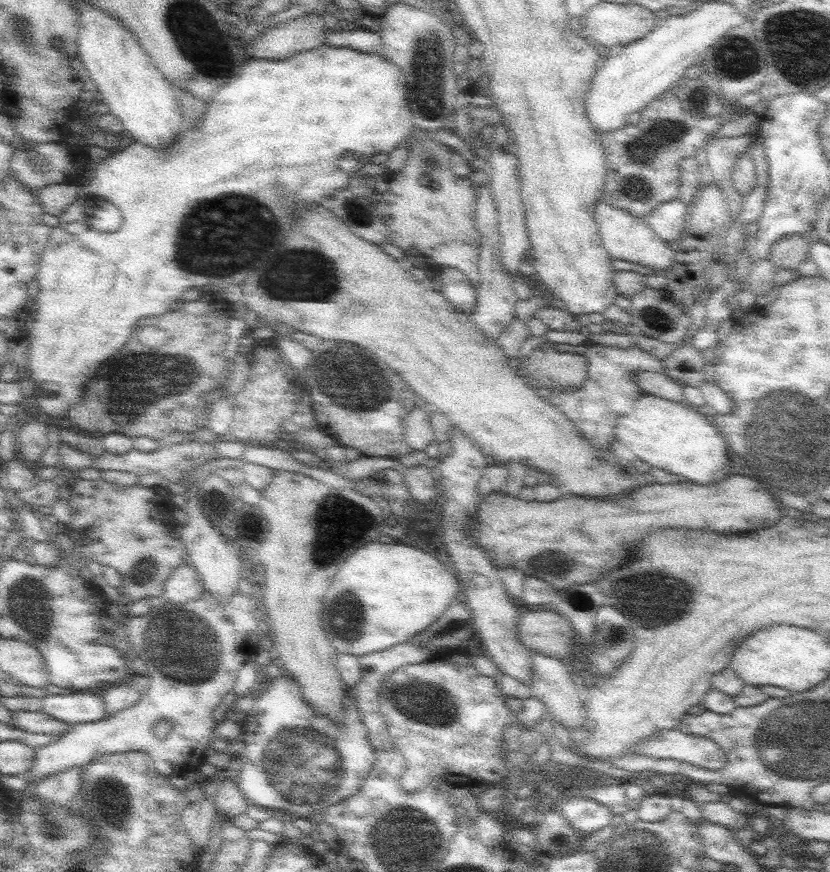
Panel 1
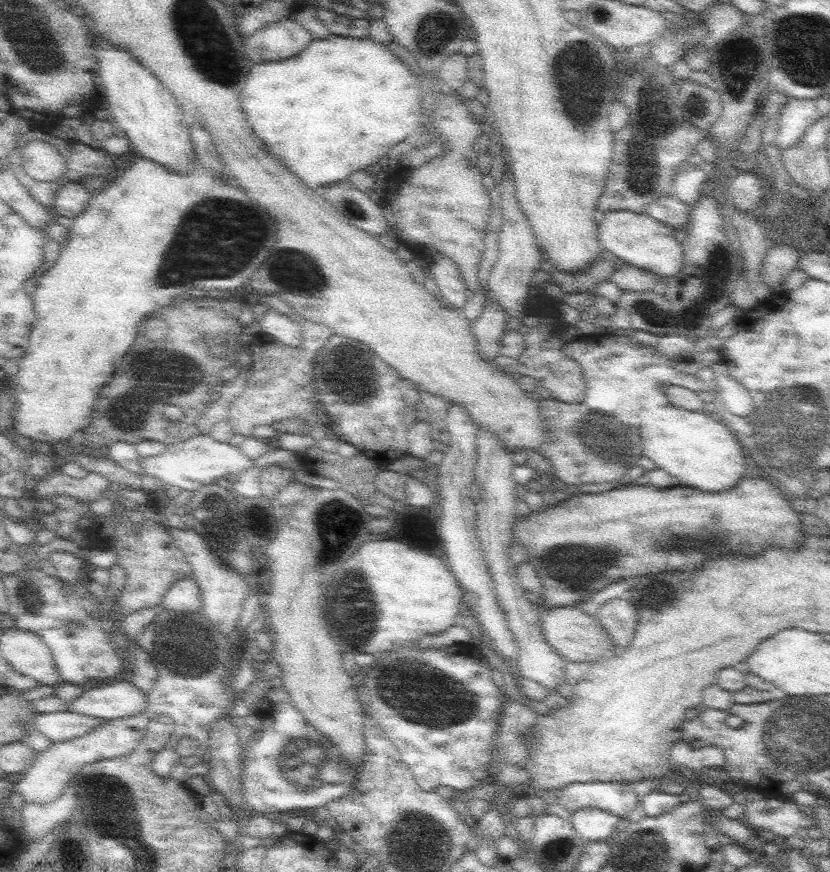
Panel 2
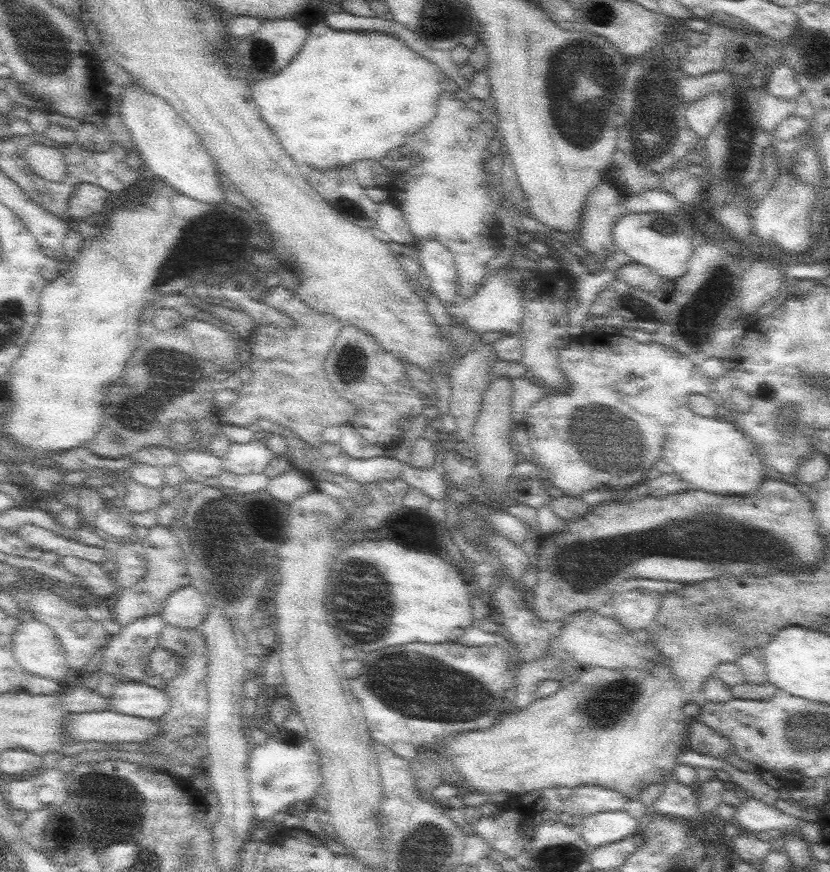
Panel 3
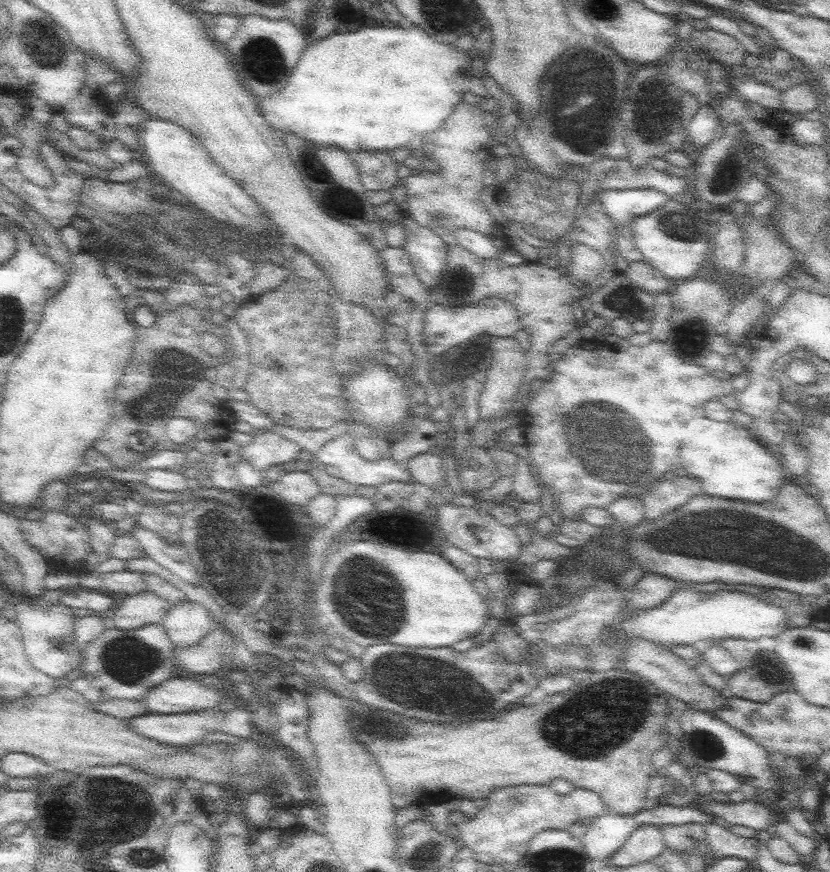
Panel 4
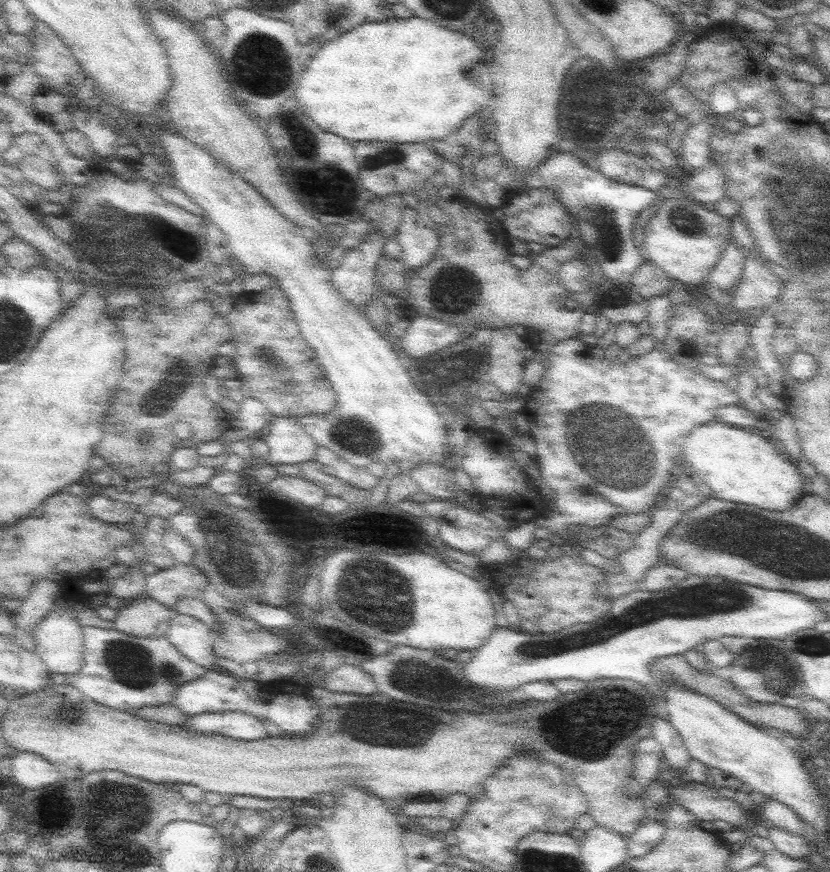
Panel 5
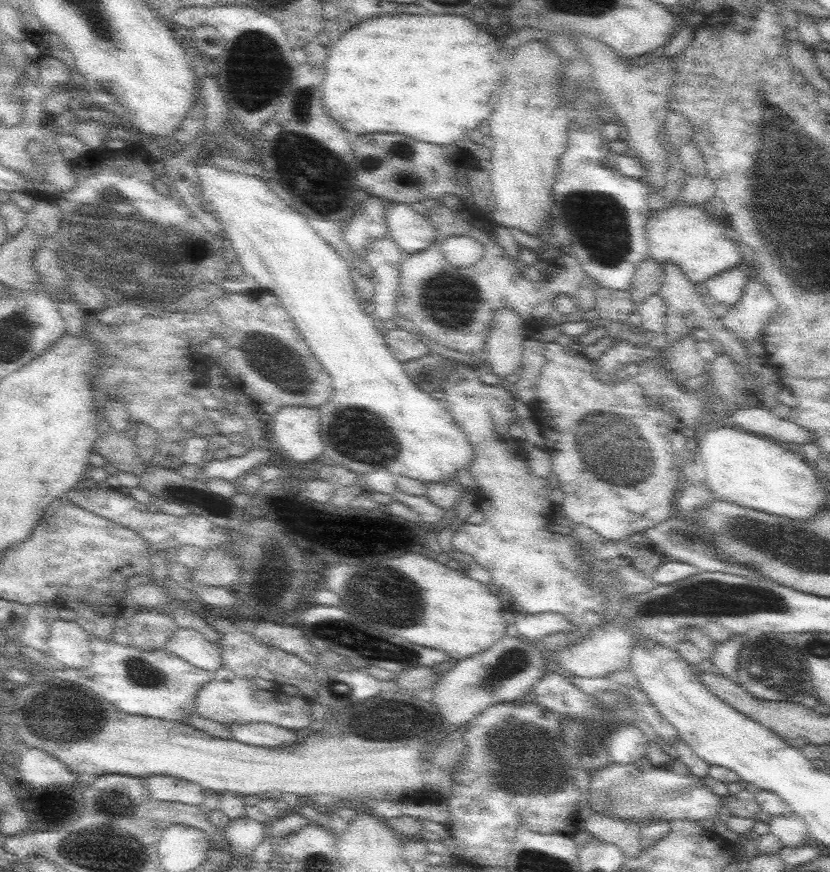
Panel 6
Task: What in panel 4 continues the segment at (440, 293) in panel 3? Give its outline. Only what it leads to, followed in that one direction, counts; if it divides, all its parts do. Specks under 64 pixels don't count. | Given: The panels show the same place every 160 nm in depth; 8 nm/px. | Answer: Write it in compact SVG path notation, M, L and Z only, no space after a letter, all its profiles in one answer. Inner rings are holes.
M404 213L401 220L406 231L404 248L422 284L437 290L448 260L447 244L431 228L422 226Z

